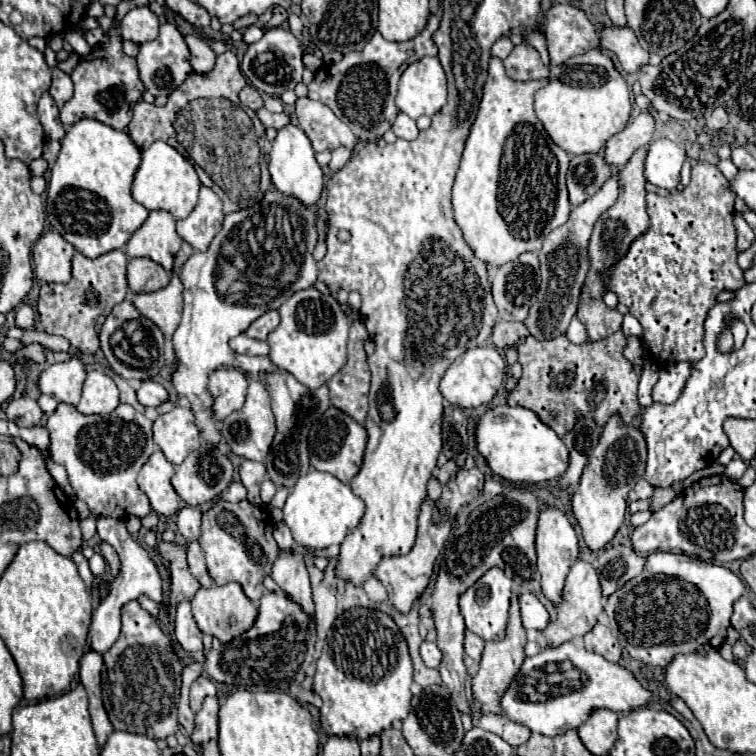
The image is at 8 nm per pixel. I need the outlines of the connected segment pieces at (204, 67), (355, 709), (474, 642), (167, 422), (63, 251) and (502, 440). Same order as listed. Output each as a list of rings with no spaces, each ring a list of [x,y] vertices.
[[[187,36],[185,42],[187,42],[189,50],[191,50],[191,66],[193,66],[193,70],[199,72],[199,74],[211,72],[213,66],[215,66],[215,58],[217,58],[215,52],[211,50],[211,46],[205,40],[197,38],[197,36]]]
[[[349,608],[337,616],[333,628],[327,632],[321,656],[317,660],[315,686],[313,690],[321,696],[321,728],[327,734],[351,736],[355,740],[365,740],[369,736],[381,734],[383,728],[389,728],[393,720],[403,720],[411,708],[411,684],[413,684],[413,664],[407,650],[407,642],[393,622],[391,616],[373,610],[373,608]]]
[[[465,632],[465,654],[469,654],[475,662],[481,660],[481,654],[483,654],[483,646],[485,646],[485,640],[473,632]]]
[[[175,406],[153,422],[153,438],[171,464],[181,464],[201,446],[195,416],[187,406]]]
[[[45,232],[33,246],[35,276],[41,282],[67,282],[71,280],[71,258],[75,248],[59,236],[59,232]]]
[[[495,406],[489,408],[477,424],[477,450],[487,460],[489,468],[501,478],[515,484],[539,484],[559,478],[569,464],[569,452],[547,424],[527,408]]]

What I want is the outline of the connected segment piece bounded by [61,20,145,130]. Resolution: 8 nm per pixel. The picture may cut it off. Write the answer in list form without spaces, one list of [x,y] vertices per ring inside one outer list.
[[[113,20],[107,36],[109,40],[91,48],[91,54],[87,58],[81,58],[71,72],[75,92],[73,98],[61,108],[61,122],[65,126],[71,126],[81,118],[93,118],[115,130],[125,130],[131,122],[131,106],[141,100],[141,94],[145,92],[145,86],[139,80],[135,58],[123,54],[123,38],[117,20]]]

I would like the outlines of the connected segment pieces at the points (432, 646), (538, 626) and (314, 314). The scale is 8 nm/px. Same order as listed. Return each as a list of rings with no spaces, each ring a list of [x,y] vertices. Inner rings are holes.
[[[423,642],[421,644],[421,658],[429,668],[437,668],[443,660],[443,652],[435,642]]]
[[[531,592],[521,594],[521,618],[527,630],[545,630],[549,624],[549,612]]]
[[[315,288],[295,292],[281,304],[279,314],[279,326],[267,336],[269,358],[279,368],[291,372],[301,384],[309,388],[323,386],[347,360],[347,334],[351,320],[343,314],[333,296],[325,296]]]

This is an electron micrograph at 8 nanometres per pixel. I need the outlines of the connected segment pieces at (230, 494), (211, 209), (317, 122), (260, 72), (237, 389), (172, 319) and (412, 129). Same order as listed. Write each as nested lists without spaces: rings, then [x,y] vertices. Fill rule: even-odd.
[[[233,482],[233,484],[223,492],[223,496],[221,496],[221,498],[225,498],[227,502],[241,502],[241,500],[245,500],[245,498],[247,498],[247,490],[243,488],[243,484]]]
[[[201,186],[199,204],[187,218],[177,220],[177,234],[185,242],[189,242],[197,252],[205,252],[223,224],[221,208],[221,198],[211,188]]]
[[[297,98],[295,114],[315,152],[334,150],[341,146],[352,146],[353,149],[358,142],[350,127],[321,102],[315,102],[311,98]],[[347,139],[349,145],[341,144],[347,143]]]
[[[271,28],[263,34],[263,38],[255,44],[251,44],[243,56],[241,70],[247,76],[247,80],[261,92],[281,96],[285,90],[293,90],[301,82],[303,72],[303,60],[301,60],[301,42],[297,36],[293,36],[287,28]]]
[[[215,370],[209,376],[209,392],[215,398],[213,410],[219,422],[245,404],[247,386],[247,374],[241,370]]]
[[[177,274],[171,276],[171,282],[157,292],[141,292],[133,294],[131,302],[139,310],[139,314],[153,320],[165,336],[173,336],[175,328],[181,322],[181,306],[183,306],[183,284]]]
[[[403,112],[397,114],[397,120],[393,122],[393,132],[397,138],[403,138],[403,140],[415,140],[419,134],[417,124]]]

